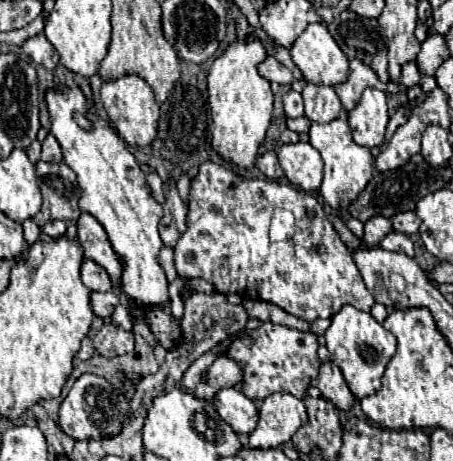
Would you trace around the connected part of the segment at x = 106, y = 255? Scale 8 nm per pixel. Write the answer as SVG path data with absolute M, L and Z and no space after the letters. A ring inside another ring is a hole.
M81 213L77 219L77 243L83 247L83 255L99 263L109 273L113 285L119 287L119 275L123 271L119 257L111 249L111 243L101 223L89 213Z

